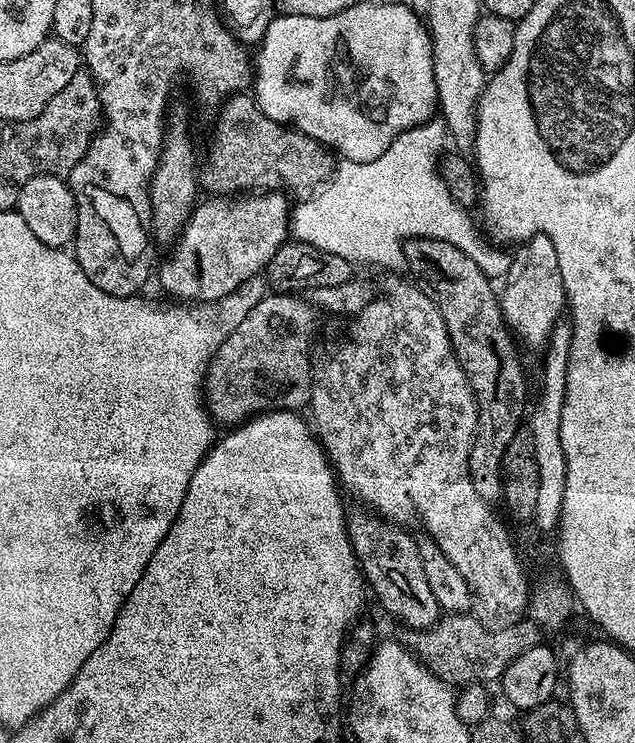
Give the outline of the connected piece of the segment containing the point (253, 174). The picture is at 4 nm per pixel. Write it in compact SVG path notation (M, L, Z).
M229 95L219 105L218 111L216 125L212 128L212 141L208 144L208 169L202 172L202 188L208 191L205 193L244 194L249 190L279 190L285 194L308 194L328 183L334 171L333 153L296 128L274 122L274 118L266 118L251 95Z

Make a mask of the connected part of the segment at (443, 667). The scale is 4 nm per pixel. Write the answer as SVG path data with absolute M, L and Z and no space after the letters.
M448 614L432 627L413 631L409 636L407 647L441 680L453 686L487 685L488 680L499 681L518 654L542 642L542 629L529 618L509 628L497 628L485 624L476 614Z

